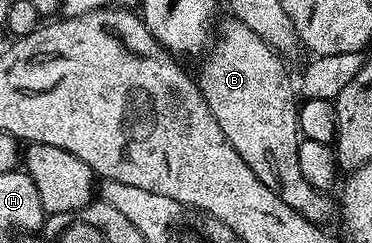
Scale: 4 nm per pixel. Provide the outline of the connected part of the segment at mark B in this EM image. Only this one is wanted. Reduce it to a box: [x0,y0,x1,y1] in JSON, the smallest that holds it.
[198,21,338,224]

